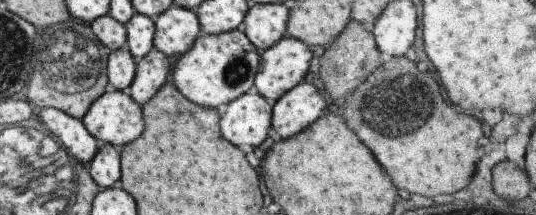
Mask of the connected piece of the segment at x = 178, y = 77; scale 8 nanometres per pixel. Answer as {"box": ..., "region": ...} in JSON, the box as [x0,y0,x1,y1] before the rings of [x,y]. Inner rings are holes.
{"box":[171,27,261,107],"region":[[[242,27],[221,33],[220,35],[203,35],[196,38],[193,46],[179,58],[171,75],[177,90],[196,105],[213,107],[221,104],[229,104],[232,100],[239,98],[254,86],[254,78],[261,66],[261,55],[255,45],[247,38]]]}

